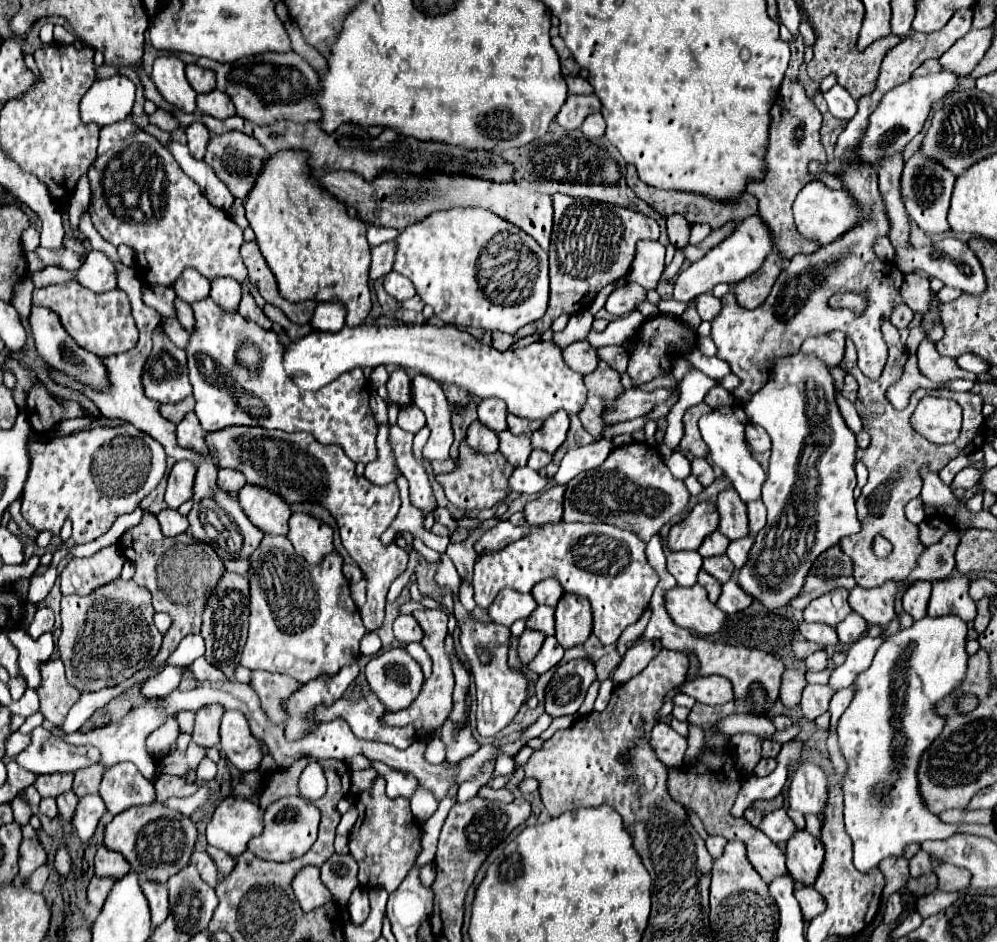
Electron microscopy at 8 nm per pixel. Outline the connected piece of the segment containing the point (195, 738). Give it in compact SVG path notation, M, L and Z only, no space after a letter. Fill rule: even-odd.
M218 704L203 707L196 712L196 722L192 730L192 742L198 746L216 746L220 742L218 728L224 708Z

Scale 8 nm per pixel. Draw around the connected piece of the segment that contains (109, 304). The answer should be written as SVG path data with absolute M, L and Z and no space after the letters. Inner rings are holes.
M63 282L34 290L32 304L48 306L50 310L58 312L62 326L66 332L86 350L106 358L112 354L128 352L138 342L138 328L134 324L130 302L124 290L114 288L104 294L96 294L88 288L82 288L78 282Z

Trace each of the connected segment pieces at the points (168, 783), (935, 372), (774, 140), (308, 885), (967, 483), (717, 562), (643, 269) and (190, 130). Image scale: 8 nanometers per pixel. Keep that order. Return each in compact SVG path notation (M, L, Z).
M162 774L156 782L156 792L158 792L158 802L164 802L170 796L176 798L186 798L192 796L198 790L198 784L186 784L182 778L174 778L170 774Z
M922 340L918 346L918 368L920 372L930 378L932 382L944 382L950 378L968 378L972 382L976 382L978 378L966 370L962 370L954 358L946 358L942 354L938 354L936 344L934 342L926 342Z
M784 80L780 86L780 94L772 106L772 124L770 124L770 138L766 150L766 174L762 180L748 182L746 190L758 198L758 214L770 226L774 234L776 246L784 252L784 258L790 260L794 254L800 252L814 252L818 248L816 242L806 240L794 226L792 218L792 202L796 194L806 186L812 176L808 174L808 162L818 160L826 164L826 152L820 144L820 126L822 114L806 96L802 84L798 80Z
M304 866L294 882L292 882L292 888L294 888L294 894L302 906L304 912L310 912L310 910L316 910L328 902L338 902L328 890L326 886L322 886L322 880L320 880L320 874L316 870L316 866Z
M968 466L968 468L964 468L964 470L960 470L958 474L956 474L956 478L952 480L952 484L950 484L950 488L954 490L954 488L972 488L972 486L976 486L976 482L978 482L978 478L980 478L980 472L978 472L978 468L972 468L972 466Z
M712 556L712 558L704 558L704 566L702 566L708 574L712 574L720 584L728 582L728 578L734 572L734 564L726 558L726 556Z
M654 240L638 242L636 258L632 262L632 270L628 272L628 280L634 280L646 290L650 290L656 288L662 272L664 272L664 246Z
M192 122L192 124L186 128L186 136L188 136L190 154L192 154L196 160L202 160L204 154L206 154L206 144L208 144L208 140L210 140L208 128L206 128L202 122Z

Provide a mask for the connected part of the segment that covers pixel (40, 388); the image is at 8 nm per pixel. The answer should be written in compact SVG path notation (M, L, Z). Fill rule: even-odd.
M36 380L32 390L28 392L26 404L34 404L28 412L28 420L34 428L34 432L38 432L38 434L42 434L42 428L54 428L54 424L62 422L64 418L84 416L78 402L74 402L74 400L58 402L56 396L50 394L40 380Z

